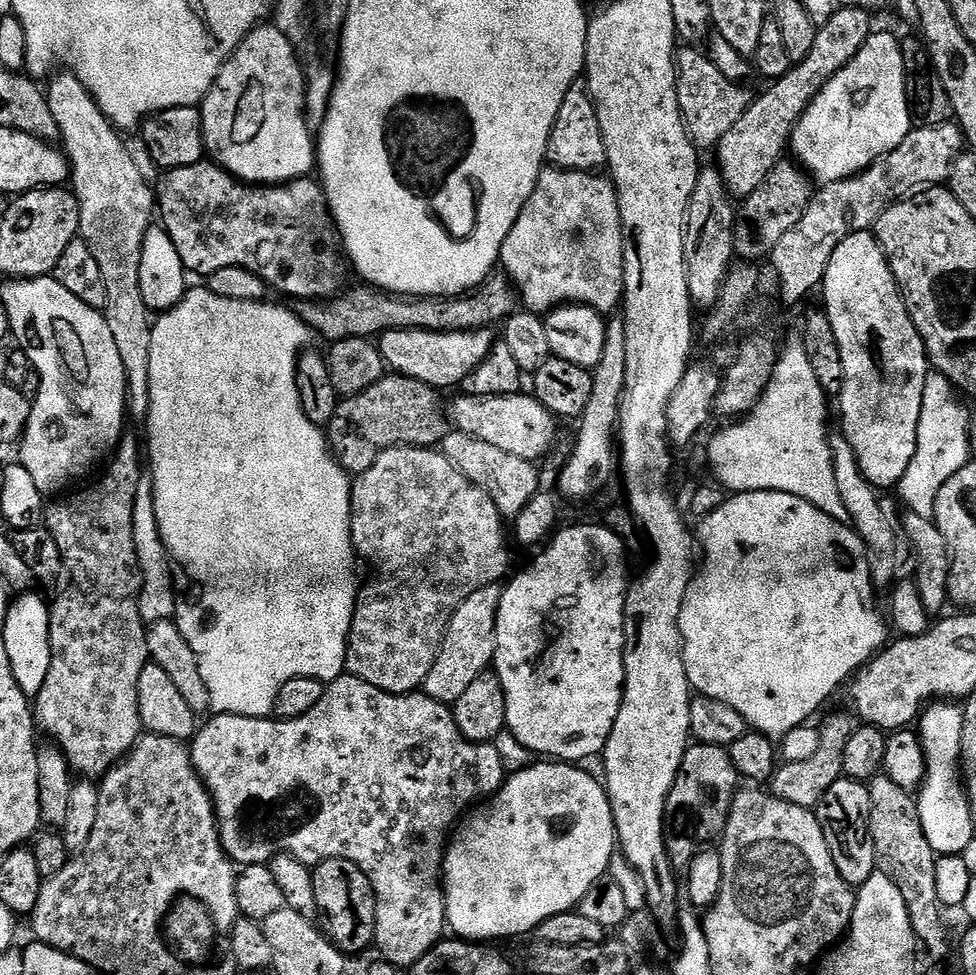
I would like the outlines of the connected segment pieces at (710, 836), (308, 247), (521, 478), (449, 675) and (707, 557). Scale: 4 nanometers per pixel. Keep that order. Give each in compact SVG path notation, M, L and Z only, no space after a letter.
M693 743L684 751L682 766L668 795L664 815L668 857L672 860L673 869L688 869L697 854L723 837L730 818L732 799L738 791L736 783L741 783L741 780L728 749Z
M201 162L194 166L182 166L181 168L169 168L163 173L160 181L155 181L154 195L158 205L158 220L165 230L170 234L174 242L174 247L178 249L178 258L182 258L185 269L189 273L197 272L200 278L207 278L218 270L226 266L238 266L250 270L254 274L261 276L267 282L269 289L285 292L292 296L293 301L297 300L319 300L321 298L331 298L340 295L345 291L349 283L348 272L350 276L350 264L342 251L342 241L336 222L332 218L332 210L328 206L328 196L324 192L323 183L316 178L305 178L303 180L292 180L288 184L269 184L261 186L259 184L246 184L242 180L237 180L224 168L215 162Z
M452 430L440 445L440 451L468 481L487 493L505 519L515 519L541 491L538 466L533 461L508 455L506 450L491 446L490 442Z
M491 584L482 590L474 590L474 594L470 594L462 606L458 606L444 635L436 664L430 666L430 674L426 674L424 679L424 695L443 704L454 705L462 694L466 694L474 678L493 667L496 658L496 619L503 593L500 584Z
M737 492L729 495L724 504L714 510L714 514L703 517L699 524L698 544L702 549L702 563L695 573L692 585L686 590L680 611L680 639L684 642L684 665L688 683L699 695L718 698L718 702L734 706L734 710L738 710L738 714L742 714L748 723L749 729L773 738L782 738L799 724L809 723L813 719L811 716L835 694L836 687L844 679L847 681L859 672L889 643L889 625L886 620L884 625L880 608L876 605L878 589L872 583L868 547L856 529L845 521L830 518L810 502L781 492Z

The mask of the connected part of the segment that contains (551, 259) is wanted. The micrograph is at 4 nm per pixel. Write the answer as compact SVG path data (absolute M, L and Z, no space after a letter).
M545 167L538 178L538 182L534 186L534 194L530 194L526 206L522 206L522 214L518 214L518 222L514 222L510 234L506 234L506 242L502 242L502 250L500 251L499 267L503 269L508 279L511 280L513 288L518 293L519 303L527 311L537 314L547 314L552 309L566 304L584 304L588 308L593 308L595 312L612 314L608 312L614 311L615 308L617 311L623 305L624 227L622 226L622 218L620 217L618 198L616 197L616 185L612 183L607 175L600 175L604 174L597 174L596 172L566 172L563 168Z

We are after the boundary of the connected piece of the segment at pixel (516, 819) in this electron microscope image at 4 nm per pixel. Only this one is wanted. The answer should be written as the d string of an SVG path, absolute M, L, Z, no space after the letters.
M536 762L540 764L532 764L529 768L524 768L521 772L516 772L507 777L505 779L504 784L500 789L497 790L495 796L491 797L487 802L481 803L479 807L475 810L469 811L467 815L463 817L459 821L458 827L453 831L449 841L448 847L444 854L444 870L442 873L442 887L444 890L444 919L446 921L447 927L449 929L452 928L457 937L463 938L469 942L500 942L496 940L500 940L503 936L524 936L527 934L535 933L536 928L542 922L546 922L546 918L554 918L554 914L562 914L563 912L571 912L573 909L579 905L580 900L587 892L590 890L590 886L594 886L598 881L605 879L606 873L604 872L608 868L608 863L612 860L612 855L617 855L618 852L618 841L616 839L616 823L614 822L614 814L612 813L612 807L610 806L610 802L608 801L608 793L601 781L599 779L596 780L591 776L588 772L583 772L583 767L577 766L572 762Z

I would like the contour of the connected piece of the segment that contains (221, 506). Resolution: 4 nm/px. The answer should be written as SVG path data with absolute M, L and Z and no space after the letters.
M192 286L185 291L183 298L176 303L176 307L169 312L159 313L152 325L152 337L150 338L150 410L146 421L146 427L148 427L146 456L147 459L148 456L152 459L150 475L152 477L152 489L154 490L154 514L158 514L160 533L165 546L168 547L168 555L172 558L175 571L178 573L179 596L176 601L174 621L181 628L186 642L190 642L190 650L194 650L194 658L198 658L198 666L202 670L202 682L206 682L206 690L210 690L211 711L216 714L229 712L235 716L263 716L265 718L273 715L278 690L282 690L282 686L286 686L286 682L290 682L290 678L318 678L325 682L331 682L345 675L344 663L346 662L346 650L348 649L348 635L350 634L358 595L358 580L356 584L358 557L356 547L352 545L352 486L354 480L332 455L325 429L319 424L310 422L310 418L306 418L306 414L300 405L300 395L296 385L296 362L299 360L301 352L309 347L308 336L310 337L310 330L300 321L299 316L291 307L279 308L278 305L272 303L218 298L218 294L214 294L207 286L200 286L200 288Z

